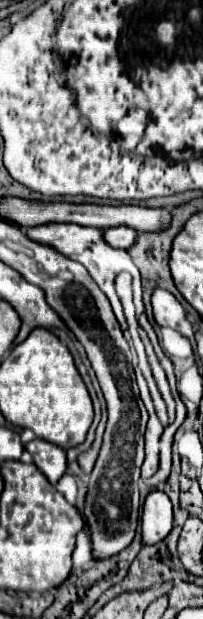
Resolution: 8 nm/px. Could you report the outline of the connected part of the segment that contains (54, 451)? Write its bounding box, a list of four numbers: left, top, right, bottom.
[25,439,67,485]

